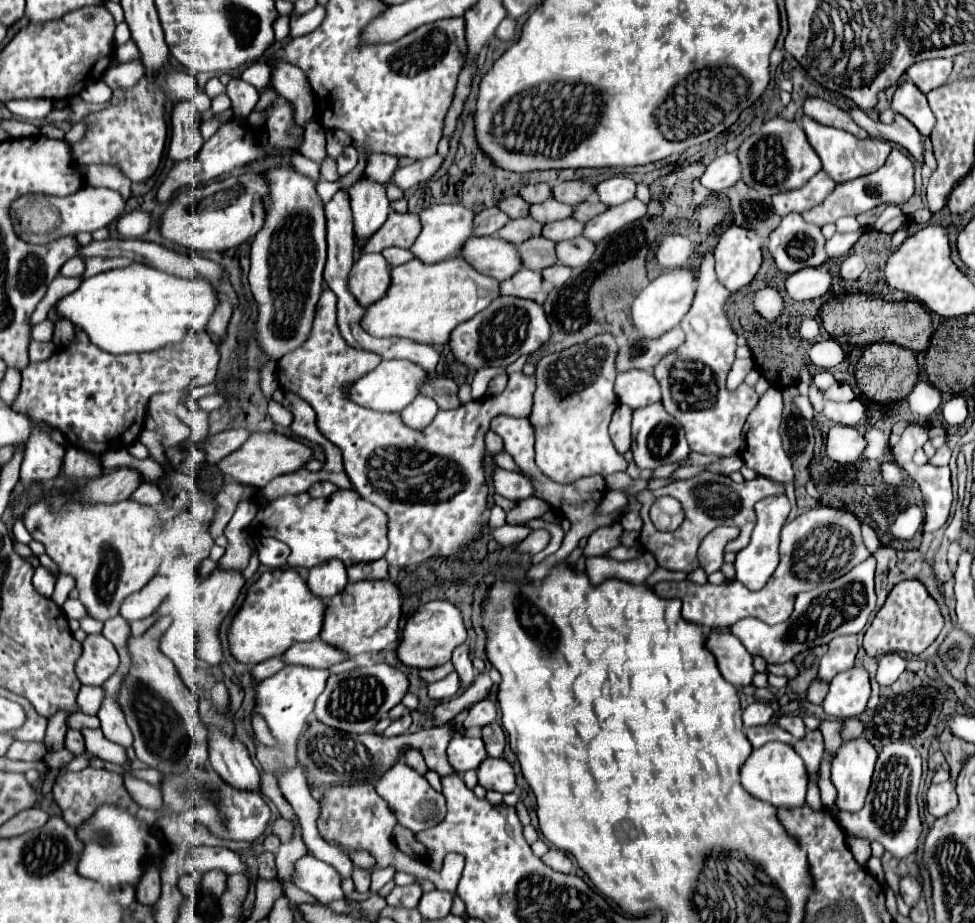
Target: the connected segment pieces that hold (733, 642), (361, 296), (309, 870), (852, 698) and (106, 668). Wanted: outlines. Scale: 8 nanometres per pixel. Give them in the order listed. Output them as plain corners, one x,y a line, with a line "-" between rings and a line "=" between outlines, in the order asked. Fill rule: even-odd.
731,632
727,634
709,634
707,638
707,648
715,654
719,672
727,682
733,686
751,686
753,676
757,674
753,666
753,656
741,646
741,640
733,636
=
363,254
349,274
349,290
363,306
381,300
391,286
391,266
381,254
=
305,854
295,862
291,880
297,888
309,892
323,904
343,898
341,876
329,864
317,860
313,854
=
853,666
847,672
841,672
829,684
829,694
823,702
827,716
837,720
847,720
859,716
867,708
871,694
869,674
863,668
=
97,634
87,636
83,642
83,654
75,666
77,678
85,686
101,686
119,668
119,654
111,642

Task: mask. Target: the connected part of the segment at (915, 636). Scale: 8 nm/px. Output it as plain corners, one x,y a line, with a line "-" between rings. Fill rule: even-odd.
903,580
893,586
889,592
883,608
873,618
871,626
865,632
863,648
867,656
881,658
891,652
905,652
905,654
921,654
943,628
943,616
935,598
927,592
927,586
921,580

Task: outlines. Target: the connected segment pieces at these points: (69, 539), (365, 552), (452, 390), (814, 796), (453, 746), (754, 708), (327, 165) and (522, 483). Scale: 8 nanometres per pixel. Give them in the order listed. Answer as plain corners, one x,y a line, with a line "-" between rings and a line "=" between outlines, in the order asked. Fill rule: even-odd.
41,500
35,502
27,508
23,522
29,532
33,532
33,538
43,542
47,548
47,554
57,562
59,570
65,574
71,574
77,580
77,590
79,590
79,600
87,608
87,614
95,620
109,620
119,614
119,606
123,600
139,592
159,570
159,556
151,548
151,524
155,522
157,510
151,506
137,504
133,500
123,500
117,504
109,506
85,506
79,502
69,502
61,512
51,510
51,500
=
337,490
331,498
309,498
307,492
285,494
273,502
259,504
259,514
251,524
251,532
259,534
267,526
271,538
281,540
291,548
287,564
293,568
313,568
331,558
343,560
345,566
369,562
383,558
389,546
385,512
363,500
355,490
=
427,378
421,388
421,394
433,398
437,402
437,406
441,410
449,410
449,408
457,408
459,400
457,400
457,384
451,378
=
817,782
808,783
806,803
813,810
820,810
823,807
=
455,734
447,746
447,756
449,756
449,764
453,766
453,770
465,772
471,768
477,770
477,766
485,760
487,750
481,738
=
753,702
743,710
743,724
745,724
745,728
763,726
771,720
771,716
773,716
773,708
769,704
=
326,156
320,167
321,178
326,181
334,182
340,179
337,173
336,161
=
505,468
493,470
493,486
495,486
497,494
501,494
509,500
525,500
533,494
533,486
529,484
529,480
523,474
511,472

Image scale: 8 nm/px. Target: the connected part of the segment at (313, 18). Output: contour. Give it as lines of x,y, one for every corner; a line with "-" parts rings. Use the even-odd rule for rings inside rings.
315,6
313,10
309,10
307,14
291,14
291,30
289,30
289,36
291,38
297,38
297,36
305,36
309,32
313,32
325,18
325,10
323,6

